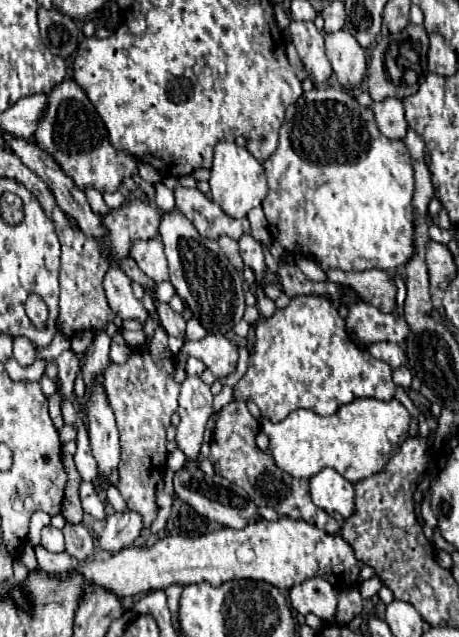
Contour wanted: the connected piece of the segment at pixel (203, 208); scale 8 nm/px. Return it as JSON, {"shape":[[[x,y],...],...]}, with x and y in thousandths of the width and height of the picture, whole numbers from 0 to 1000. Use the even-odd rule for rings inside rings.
{"shape":[[[381,295],[381,327],[407,339],[429,364],[455,377],[473,377],[481,367],[495,367],[512,377],[521,370],[542,367],[542,345],[538,342],[503,342],[495,339],[464,314],[451,314],[425,295]]]}

